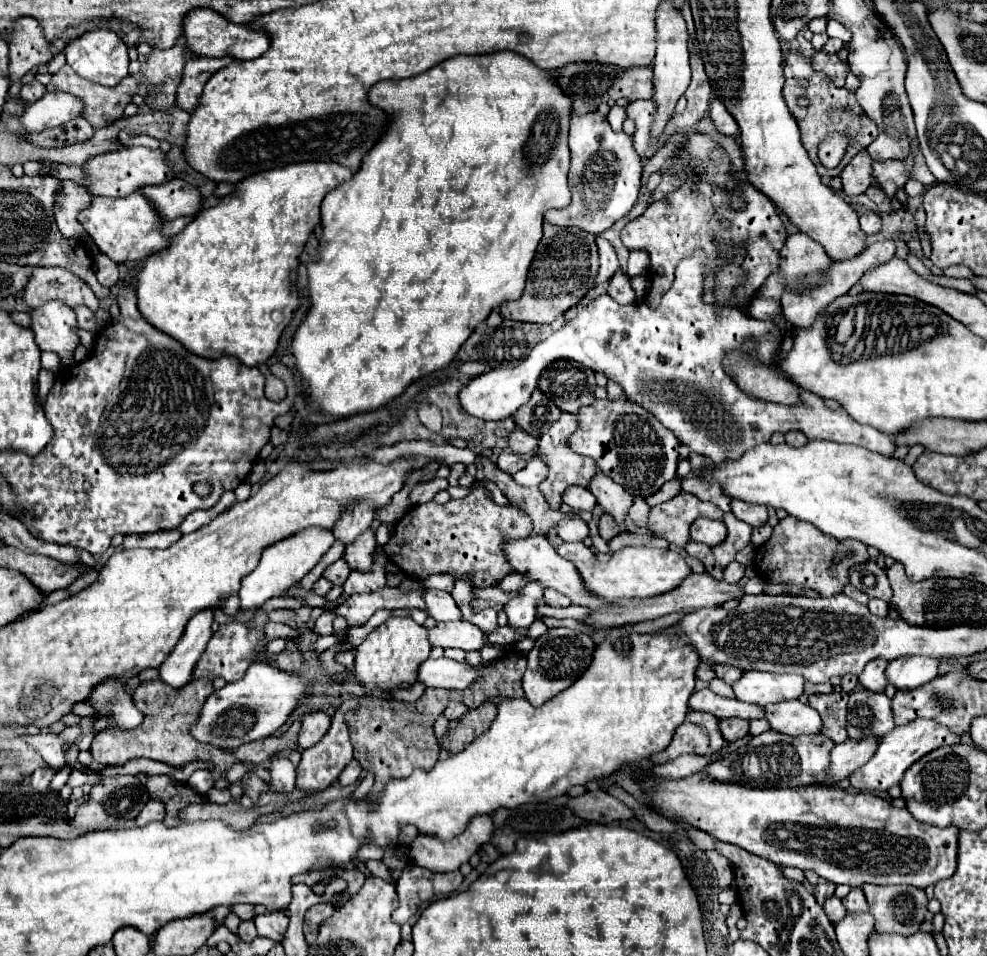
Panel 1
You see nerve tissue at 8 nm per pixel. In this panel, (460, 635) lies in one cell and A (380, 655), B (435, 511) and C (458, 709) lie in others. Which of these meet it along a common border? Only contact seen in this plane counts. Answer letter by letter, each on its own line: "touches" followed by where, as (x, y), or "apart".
A: touches (428, 638)
B: apart
C: apart

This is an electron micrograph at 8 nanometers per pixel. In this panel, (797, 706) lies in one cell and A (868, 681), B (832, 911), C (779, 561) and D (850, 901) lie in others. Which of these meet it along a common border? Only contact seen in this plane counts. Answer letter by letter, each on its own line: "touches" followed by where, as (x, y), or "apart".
A: apart
B: apart
C: apart
D: apart

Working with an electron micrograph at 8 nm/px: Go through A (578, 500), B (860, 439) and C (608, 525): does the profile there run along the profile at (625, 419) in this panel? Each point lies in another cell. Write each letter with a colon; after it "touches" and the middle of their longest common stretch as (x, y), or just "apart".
A: apart
B: touches (654, 415)
C: apart

